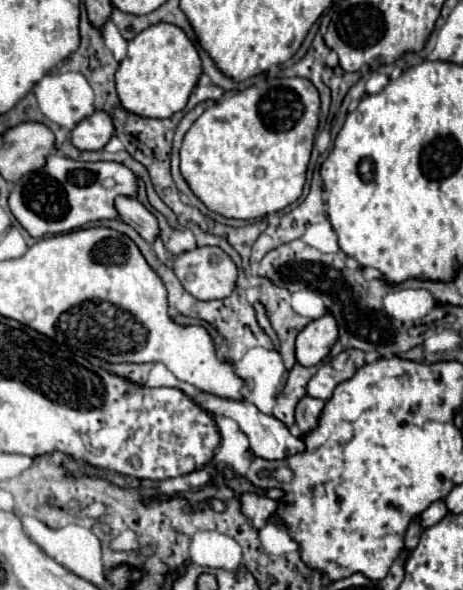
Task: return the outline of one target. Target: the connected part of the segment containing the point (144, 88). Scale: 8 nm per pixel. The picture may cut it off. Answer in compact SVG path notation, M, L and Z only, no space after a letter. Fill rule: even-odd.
M156 23L128 41L128 55L116 71L120 105L142 117L166 119L182 111L202 73L202 59L190 37L172 23Z

